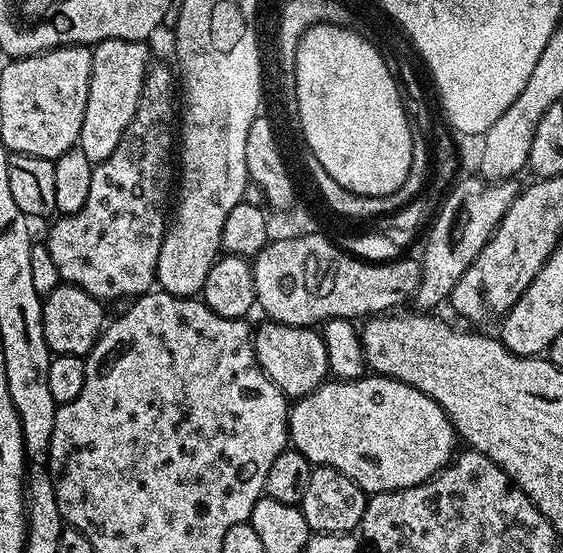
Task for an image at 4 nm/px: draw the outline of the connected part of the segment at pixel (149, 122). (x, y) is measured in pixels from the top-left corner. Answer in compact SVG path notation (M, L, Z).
M159 62L152 63L147 69L141 102L133 122L127 127L117 150L92 167L89 198L85 198L85 206L72 216L60 215L45 237L49 254L57 265L60 281L77 285L100 302L119 300L122 296L138 298L144 292L152 291L157 284L157 260L169 223L167 187L171 180L173 184L173 149L177 144L176 137L175 140L171 137L171 123L177 120L177 76L172 69L171 72Z

